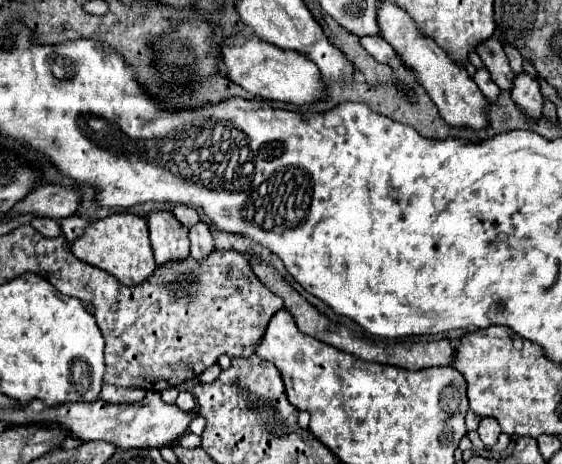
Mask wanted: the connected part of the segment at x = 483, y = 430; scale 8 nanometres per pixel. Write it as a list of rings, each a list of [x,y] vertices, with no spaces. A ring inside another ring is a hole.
[[[483,418],[483,420],[479,422],[479,430],[477,430],[477,432],[479,432],[483,444],[485,444],[487,448],[491,448],[491,446],[497,442],[497,436],[501,434],[501,428],[499,428],[499,424],[497,424],[495,418]]]

